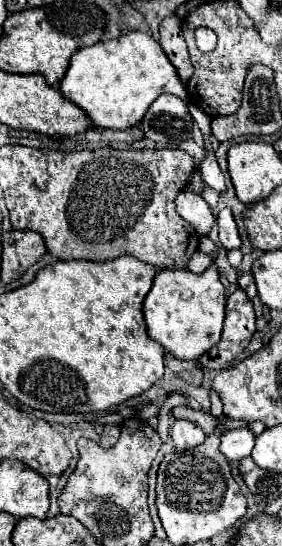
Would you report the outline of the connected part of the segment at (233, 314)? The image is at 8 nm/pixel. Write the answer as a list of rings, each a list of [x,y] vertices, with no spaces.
[[[238,288],[228,296],[226,302],[226,320],[222,330],[222,340],[218,346],[208,350],[204,356],[198,358],[202,370],[220,370],[250,344],[252,334],[256,332],[256,316],[252,302],[248,296]]]

